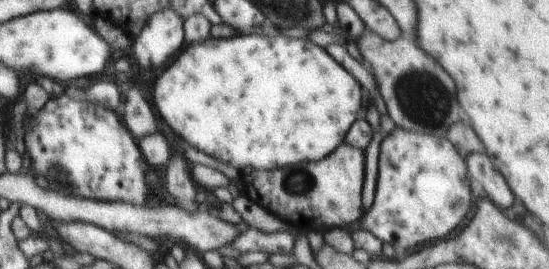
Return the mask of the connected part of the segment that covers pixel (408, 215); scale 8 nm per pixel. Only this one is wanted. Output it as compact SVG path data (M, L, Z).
M395 126L387 136L382 137L377 159L373 203L368 213L359 220L359 225L382 243L389 243L397 251L417 249L425 243L432 244L435 239L445 239L445 235L451 235L451 231L455 231L455 227L465 219L471 205L469 183L465 179L465 163L453 145L445 141L445 137L411 133Z

